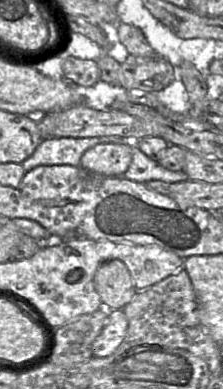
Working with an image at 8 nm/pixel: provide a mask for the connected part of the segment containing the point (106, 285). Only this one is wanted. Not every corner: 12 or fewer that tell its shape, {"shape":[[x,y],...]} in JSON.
{"shape":[[119,259],[101,262],[94,287],[107,310],[138,292]]}

